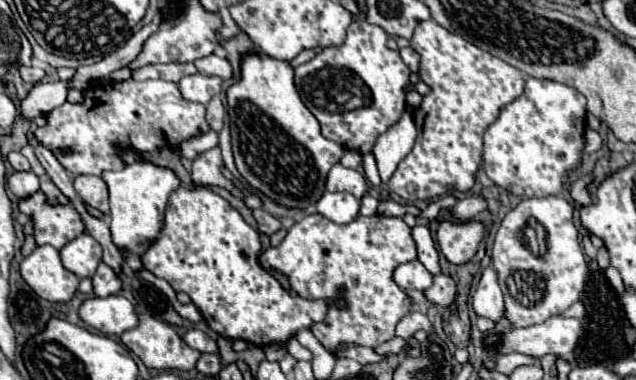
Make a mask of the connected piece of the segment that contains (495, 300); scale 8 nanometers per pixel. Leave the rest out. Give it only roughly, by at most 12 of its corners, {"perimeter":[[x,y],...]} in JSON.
{"perimeter":[[493,265],[473,293],[477,315],[499,321],[503,293]]}

